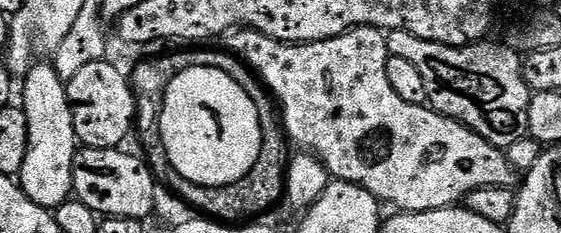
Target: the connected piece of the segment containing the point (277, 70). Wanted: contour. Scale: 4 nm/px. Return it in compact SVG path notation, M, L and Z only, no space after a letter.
M360 26L357 30L347 30L345 34L340 34L330 40L321 42L301 42L293 44L291 42L279 42L270 36L266 36L257 30L247 28L237 28L227 35L227 49L231 53L239 56L255 73L261 82L268 87L282 111L282 125L291 141L296 142L298 147L311 152L324 163L324 166L333 179L352 182L360 185L362 189L369 190L381 203L396 206L397 211L426 212L427 210L446 210L463 203L464 197L478 188L490 188L491 186L511 187L517 181L518 172L508 163L507 153L501 147L490 144L478 132L474 132L469 126L463 126L461 122L456 122L452 118L447 118L445 114L437 114L435 110L428 106L415 106L406 104L394 88L390 88L390 79L386 76L386 64L389 60L388 40L385 31L379 30L377 26Z

